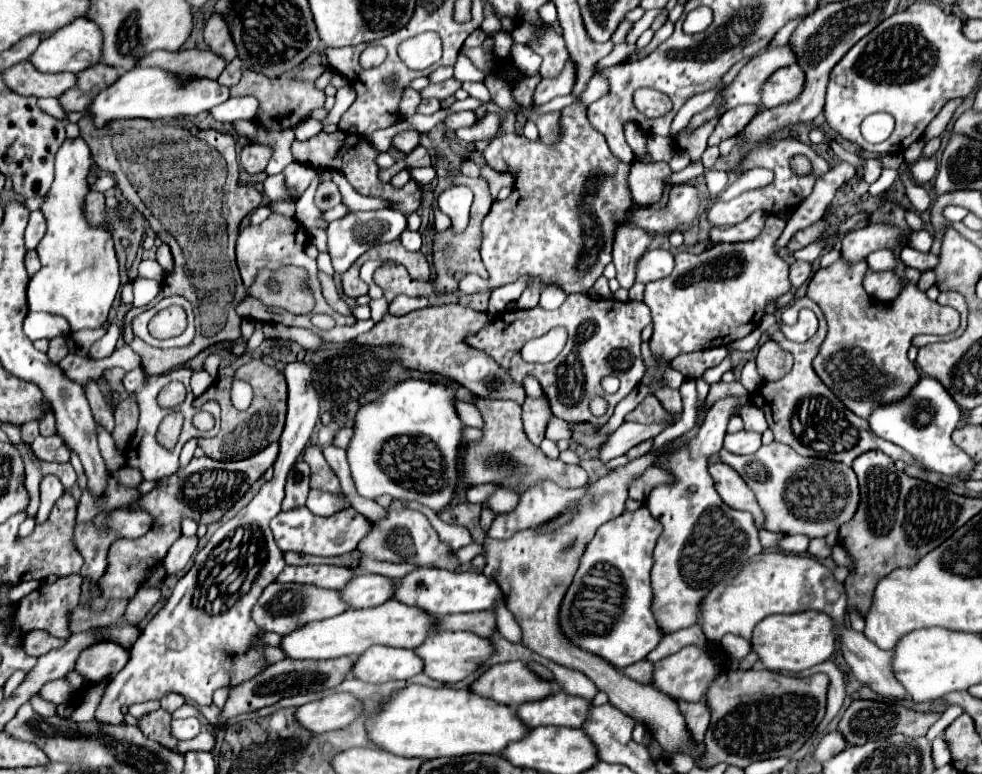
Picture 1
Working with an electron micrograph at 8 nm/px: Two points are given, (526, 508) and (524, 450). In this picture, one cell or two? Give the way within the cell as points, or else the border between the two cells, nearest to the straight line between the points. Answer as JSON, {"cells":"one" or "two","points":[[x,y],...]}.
{"cells":"two","points":[[521,495],[524,495],[532,486],[541,481],[554,482],[554,484],[564,489],[586,487]]}

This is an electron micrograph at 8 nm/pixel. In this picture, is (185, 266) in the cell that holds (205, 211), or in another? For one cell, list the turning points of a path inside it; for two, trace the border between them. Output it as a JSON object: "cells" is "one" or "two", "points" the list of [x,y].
{"cells":"one","points":[[197,240]]}

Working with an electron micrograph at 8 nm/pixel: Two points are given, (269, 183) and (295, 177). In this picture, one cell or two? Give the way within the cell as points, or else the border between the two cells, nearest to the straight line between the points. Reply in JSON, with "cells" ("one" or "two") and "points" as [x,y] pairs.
{"cells":"two","points":[[282,173],[285,176],[285,185],[287,186],[287,189],[289,189],[289,191],[292,192],[295,200]]}

